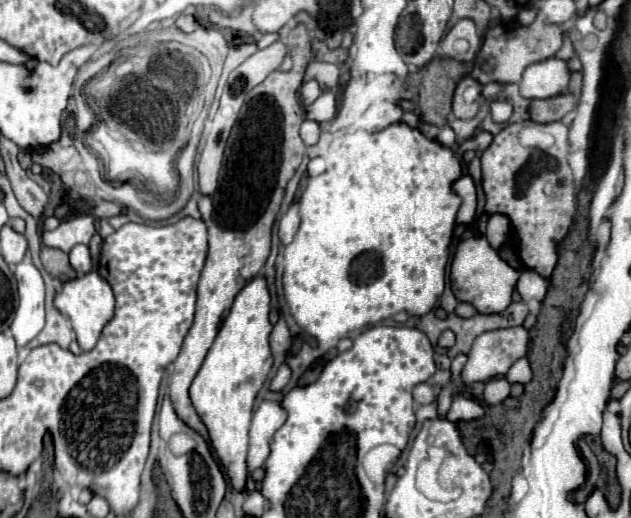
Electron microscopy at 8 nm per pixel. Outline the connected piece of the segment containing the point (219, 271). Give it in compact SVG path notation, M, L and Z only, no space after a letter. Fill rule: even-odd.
M296 25L292 27L284 43L292 55L294 67L288 73L270 73L260 85L256 85L246 95L246 105L240 115L240 125L244 129L234 129L230 135L218 193L212 197L214 213L212 223L208 225L210 249L198 281L196 317L182 343L182 349L174 361L174 371L170 375L170 399L176 409L176 415L188 427L198 431L204 439L208 439L208 431L190 403L188 387L196 377L198 369L202 367L202 361L234 303L234 297L250 279L260 275L270 253L270 233L274 219L280 211L280 203L284 199L286 183L294 177L306 153L306 145L298 133L300 123L306 117L306 109L300 103L298 91L304 79L304 69L312 61L310 35L304 25Z

